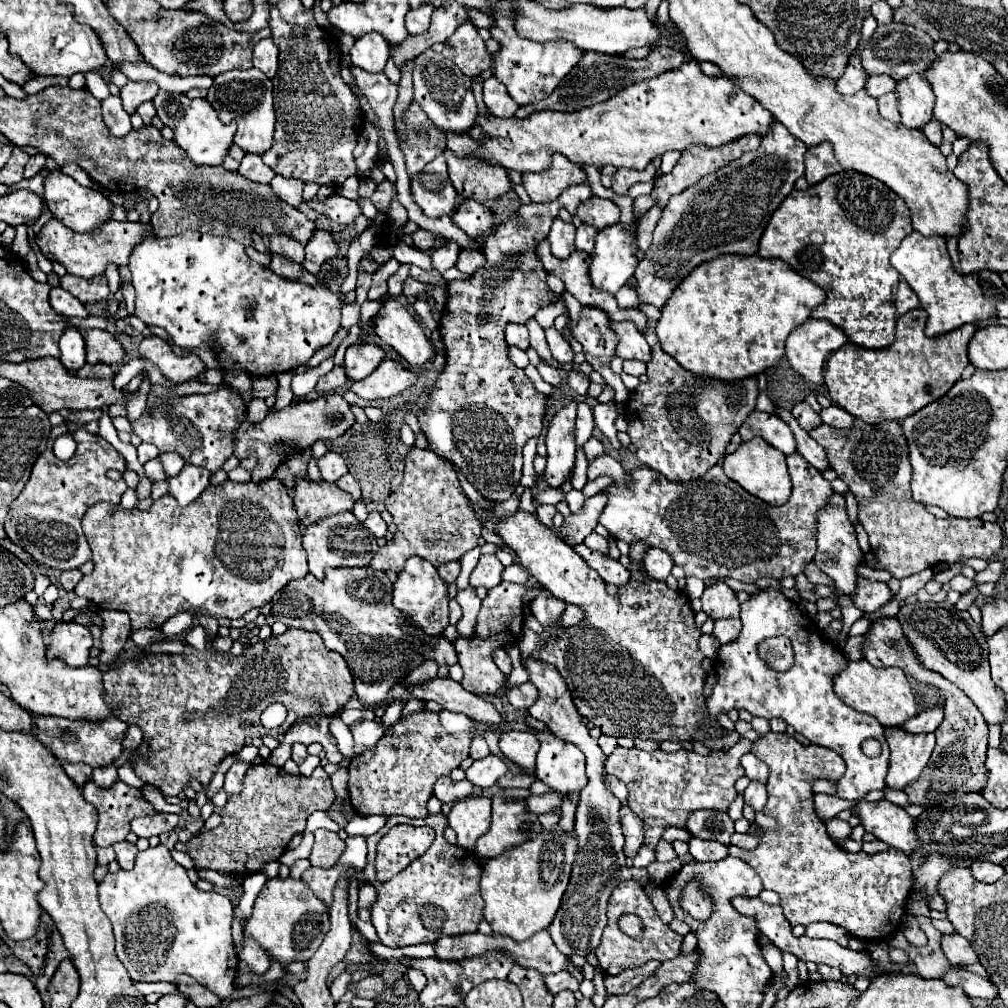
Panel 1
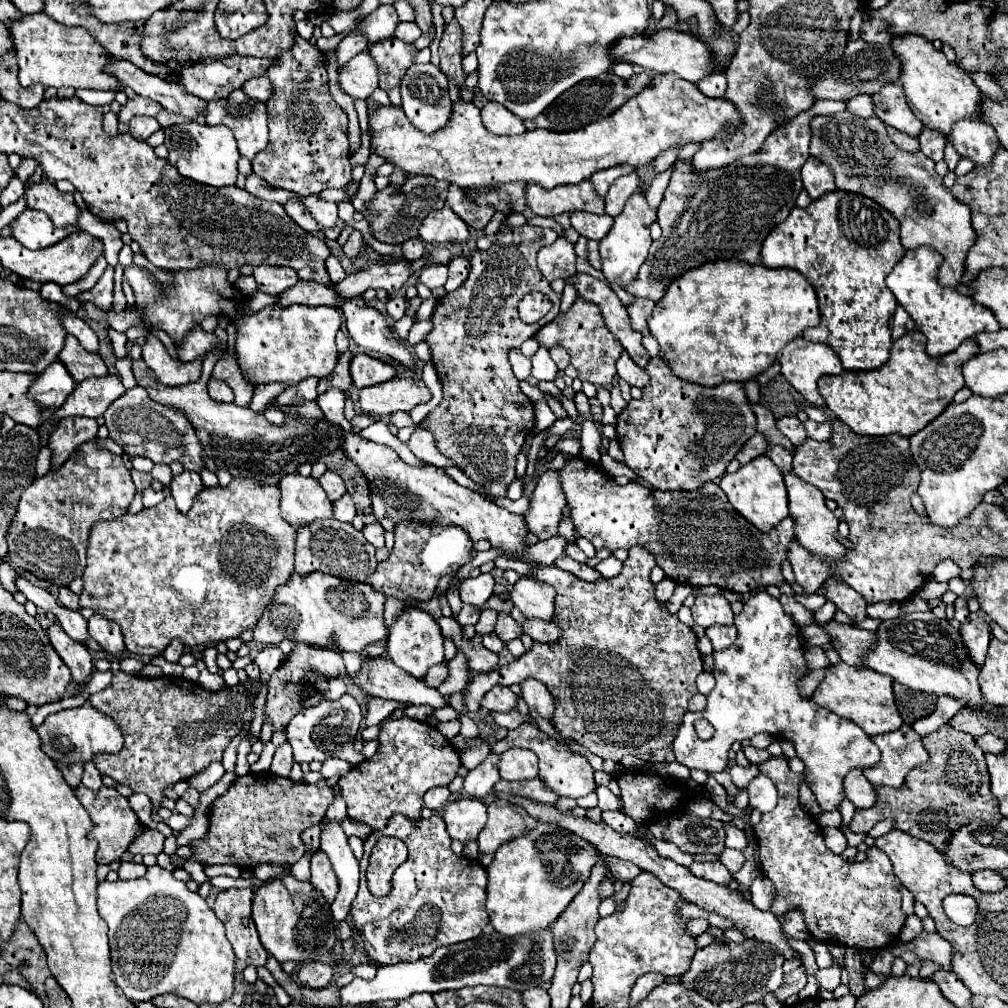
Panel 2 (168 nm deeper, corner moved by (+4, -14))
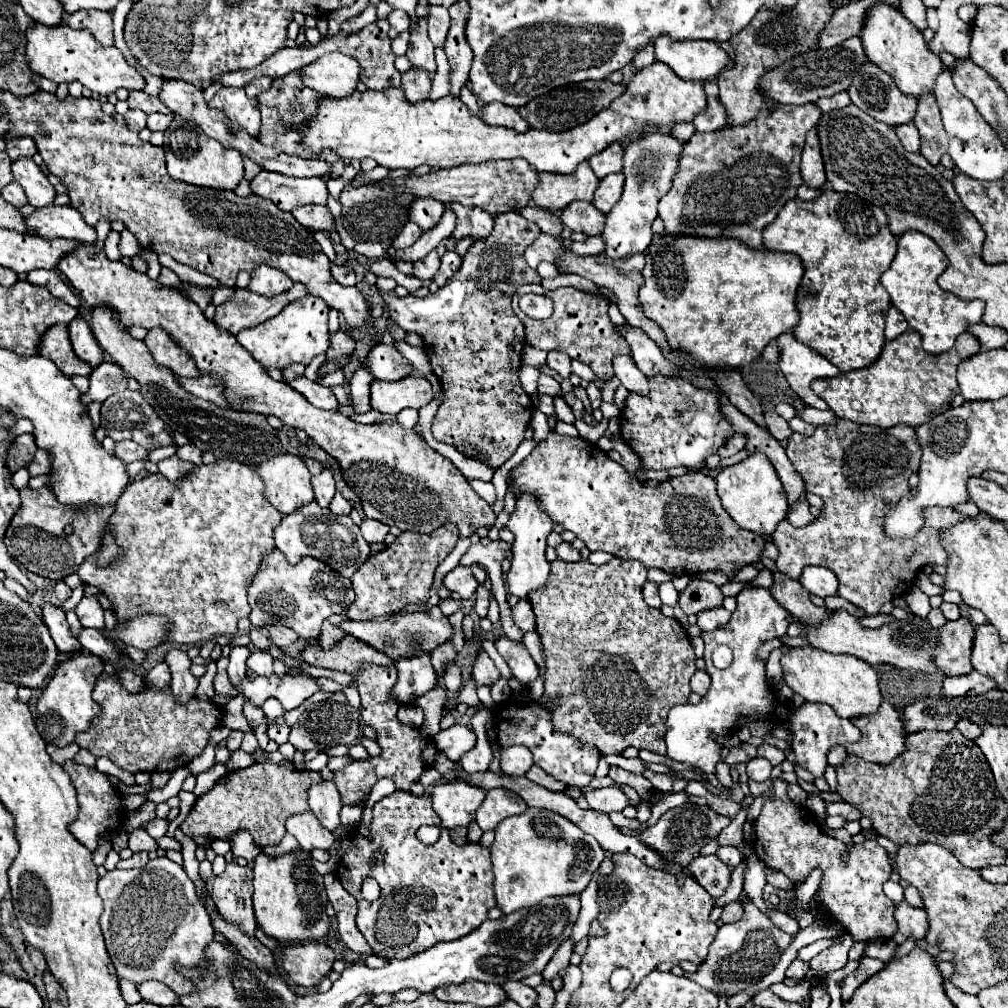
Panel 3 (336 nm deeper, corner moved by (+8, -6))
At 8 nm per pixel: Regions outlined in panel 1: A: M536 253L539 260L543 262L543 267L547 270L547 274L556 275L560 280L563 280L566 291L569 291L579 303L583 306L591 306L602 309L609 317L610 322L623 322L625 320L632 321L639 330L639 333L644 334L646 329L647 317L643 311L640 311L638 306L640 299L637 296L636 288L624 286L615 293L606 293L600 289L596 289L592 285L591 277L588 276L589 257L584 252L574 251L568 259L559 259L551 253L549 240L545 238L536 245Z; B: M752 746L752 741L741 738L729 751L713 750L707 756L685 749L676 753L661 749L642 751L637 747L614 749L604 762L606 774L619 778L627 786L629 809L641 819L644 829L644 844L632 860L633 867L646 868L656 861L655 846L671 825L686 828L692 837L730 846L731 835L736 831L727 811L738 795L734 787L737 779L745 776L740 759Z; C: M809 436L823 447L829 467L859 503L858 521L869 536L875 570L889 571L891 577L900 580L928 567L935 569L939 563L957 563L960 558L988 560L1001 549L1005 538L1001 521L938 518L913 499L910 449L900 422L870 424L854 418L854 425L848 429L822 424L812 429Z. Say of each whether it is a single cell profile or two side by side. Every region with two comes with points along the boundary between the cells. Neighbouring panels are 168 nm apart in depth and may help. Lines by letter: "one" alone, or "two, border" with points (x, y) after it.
A: two, border (614, 296), (614, 299), (620, 305), (637, 308)
B: two, border (726, 812), (706, 808), (695, 809), (686, 818), (686, 827)
C: one

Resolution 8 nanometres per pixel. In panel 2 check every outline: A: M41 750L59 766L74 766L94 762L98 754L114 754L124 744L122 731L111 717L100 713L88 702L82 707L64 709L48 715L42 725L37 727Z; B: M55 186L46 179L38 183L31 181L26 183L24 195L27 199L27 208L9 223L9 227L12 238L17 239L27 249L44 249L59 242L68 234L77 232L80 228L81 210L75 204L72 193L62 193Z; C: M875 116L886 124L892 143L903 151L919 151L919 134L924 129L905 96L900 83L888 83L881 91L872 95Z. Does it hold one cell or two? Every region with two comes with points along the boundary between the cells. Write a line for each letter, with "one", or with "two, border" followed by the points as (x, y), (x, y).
A: one
B: two, border (27, 208), (41, 210), (57, 227), (72, 226), (78, 228)
C: two, border (886, 125), (888, 124), (909, 136), (917, 138)

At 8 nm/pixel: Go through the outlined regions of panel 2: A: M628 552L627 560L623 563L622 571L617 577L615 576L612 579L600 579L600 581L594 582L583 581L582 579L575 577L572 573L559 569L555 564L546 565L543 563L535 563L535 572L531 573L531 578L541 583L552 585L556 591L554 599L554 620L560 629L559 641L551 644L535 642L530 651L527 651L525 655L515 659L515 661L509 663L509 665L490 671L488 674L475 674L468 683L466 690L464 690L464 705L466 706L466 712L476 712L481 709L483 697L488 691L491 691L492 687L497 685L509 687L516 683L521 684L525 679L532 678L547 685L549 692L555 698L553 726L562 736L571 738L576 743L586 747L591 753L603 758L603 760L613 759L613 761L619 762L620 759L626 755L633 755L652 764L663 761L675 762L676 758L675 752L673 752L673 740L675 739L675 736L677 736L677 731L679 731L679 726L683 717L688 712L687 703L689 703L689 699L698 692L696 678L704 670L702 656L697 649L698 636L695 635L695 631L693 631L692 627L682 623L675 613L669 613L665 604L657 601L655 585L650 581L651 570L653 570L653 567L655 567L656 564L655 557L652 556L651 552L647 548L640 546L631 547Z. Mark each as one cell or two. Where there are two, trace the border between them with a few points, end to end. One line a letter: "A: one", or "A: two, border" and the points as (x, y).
A: one

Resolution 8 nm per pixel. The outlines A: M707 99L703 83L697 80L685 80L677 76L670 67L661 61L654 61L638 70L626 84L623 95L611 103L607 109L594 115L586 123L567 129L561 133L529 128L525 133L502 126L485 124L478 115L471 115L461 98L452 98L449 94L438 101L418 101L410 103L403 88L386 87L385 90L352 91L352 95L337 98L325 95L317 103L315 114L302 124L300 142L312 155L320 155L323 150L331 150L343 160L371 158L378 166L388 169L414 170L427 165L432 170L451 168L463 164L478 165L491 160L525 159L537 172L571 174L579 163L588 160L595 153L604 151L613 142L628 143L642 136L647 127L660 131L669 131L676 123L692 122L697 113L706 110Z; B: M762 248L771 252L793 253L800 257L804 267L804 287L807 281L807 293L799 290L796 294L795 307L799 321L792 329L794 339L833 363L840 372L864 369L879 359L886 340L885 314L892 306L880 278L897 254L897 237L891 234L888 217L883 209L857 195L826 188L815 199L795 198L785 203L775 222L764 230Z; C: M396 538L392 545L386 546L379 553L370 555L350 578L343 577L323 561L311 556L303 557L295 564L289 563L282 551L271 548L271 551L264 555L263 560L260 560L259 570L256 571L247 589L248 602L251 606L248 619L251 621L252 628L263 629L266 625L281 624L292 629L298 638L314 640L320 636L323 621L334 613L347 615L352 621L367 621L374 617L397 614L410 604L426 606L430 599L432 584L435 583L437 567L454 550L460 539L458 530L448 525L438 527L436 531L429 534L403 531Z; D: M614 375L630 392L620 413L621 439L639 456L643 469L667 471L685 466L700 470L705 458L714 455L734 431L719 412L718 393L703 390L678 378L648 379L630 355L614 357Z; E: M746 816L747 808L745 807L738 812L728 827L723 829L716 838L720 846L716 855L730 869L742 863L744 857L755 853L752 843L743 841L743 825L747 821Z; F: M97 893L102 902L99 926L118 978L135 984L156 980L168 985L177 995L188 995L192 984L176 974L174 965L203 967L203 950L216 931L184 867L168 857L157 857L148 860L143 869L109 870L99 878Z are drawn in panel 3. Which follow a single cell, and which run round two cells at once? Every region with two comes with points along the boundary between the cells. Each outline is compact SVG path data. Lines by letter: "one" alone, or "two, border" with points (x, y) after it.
A: one
B: one
C: two, border (350, 578), (354, 598), (343, 611), (344, 613)
D: two, border (648, 379), (649, 390), (645, 395), (630, 394)
E: two, border (720, 847), (732, 845), (743, 857)
F: one

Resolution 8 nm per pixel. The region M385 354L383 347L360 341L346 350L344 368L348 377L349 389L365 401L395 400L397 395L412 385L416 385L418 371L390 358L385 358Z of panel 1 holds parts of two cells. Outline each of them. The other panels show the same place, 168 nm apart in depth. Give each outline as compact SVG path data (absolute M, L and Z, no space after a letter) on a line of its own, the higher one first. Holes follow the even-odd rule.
M357 342L346 350L344 368L348 382L356 382L369 376L384 361L385 351L379 345Z
M386 358L365 379L349 383L349 389L365 401L395 400L397 395L416 385L417 373L407 365Z

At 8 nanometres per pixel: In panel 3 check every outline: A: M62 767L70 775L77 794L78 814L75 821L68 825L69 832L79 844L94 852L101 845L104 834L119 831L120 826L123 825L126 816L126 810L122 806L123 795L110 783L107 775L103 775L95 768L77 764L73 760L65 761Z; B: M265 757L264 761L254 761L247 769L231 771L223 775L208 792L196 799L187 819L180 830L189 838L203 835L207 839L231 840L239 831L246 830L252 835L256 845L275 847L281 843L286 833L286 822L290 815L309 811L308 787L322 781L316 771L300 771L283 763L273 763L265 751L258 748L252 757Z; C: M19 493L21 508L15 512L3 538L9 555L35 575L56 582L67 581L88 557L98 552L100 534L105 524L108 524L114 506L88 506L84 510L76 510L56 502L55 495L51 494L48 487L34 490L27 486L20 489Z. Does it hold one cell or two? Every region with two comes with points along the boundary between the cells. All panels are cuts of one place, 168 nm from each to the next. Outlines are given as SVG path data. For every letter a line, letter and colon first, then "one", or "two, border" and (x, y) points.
A: one
B: one
C: one

